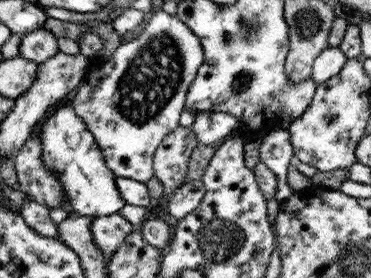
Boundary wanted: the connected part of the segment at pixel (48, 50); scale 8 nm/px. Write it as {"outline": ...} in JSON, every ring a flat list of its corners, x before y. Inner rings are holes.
{"outline":[[42,27,26,34,20,34,18,43,19,57,41,64,51,56,57,55,56,37]]}

